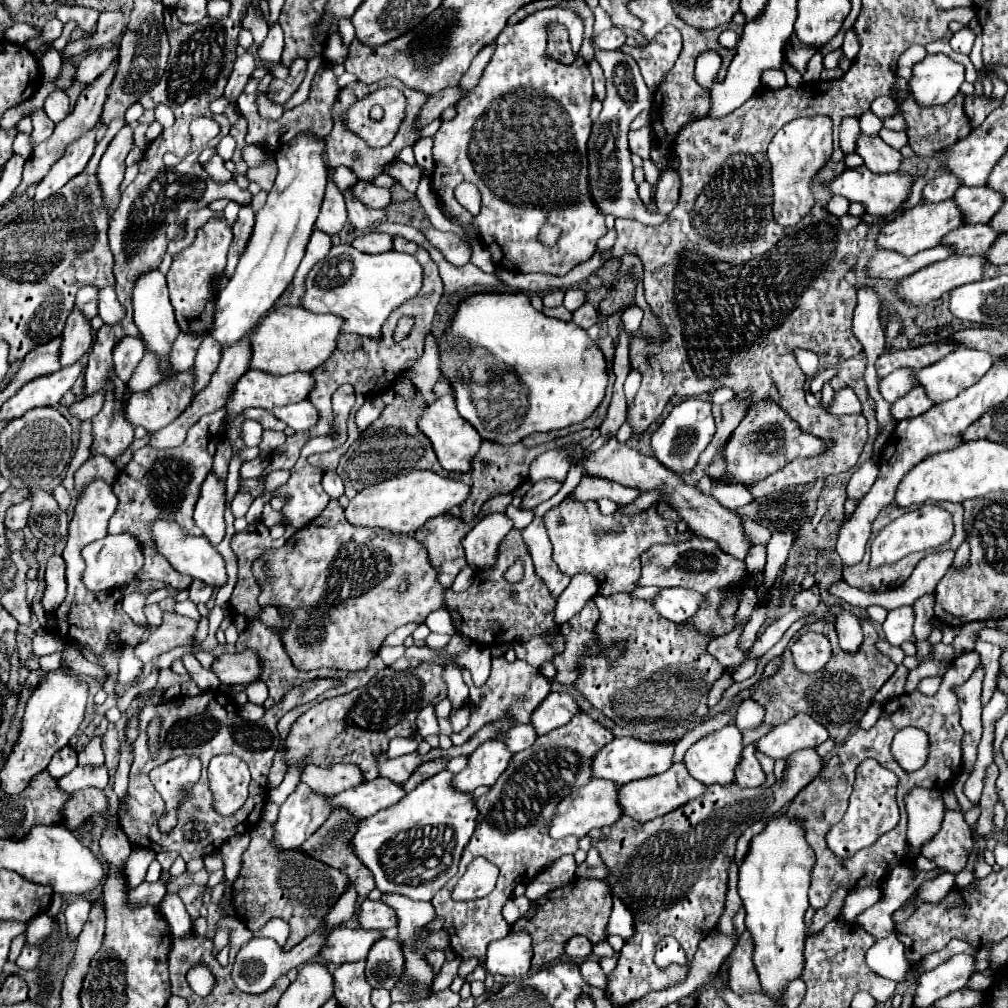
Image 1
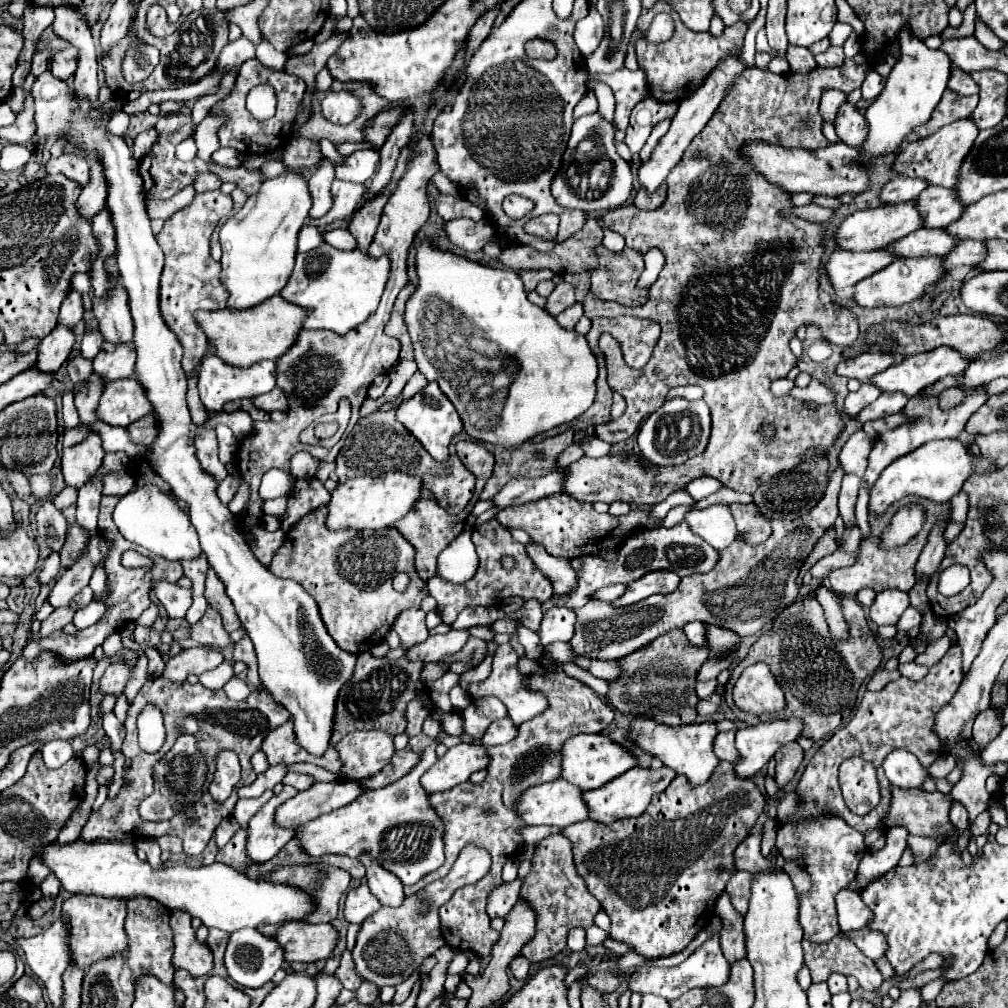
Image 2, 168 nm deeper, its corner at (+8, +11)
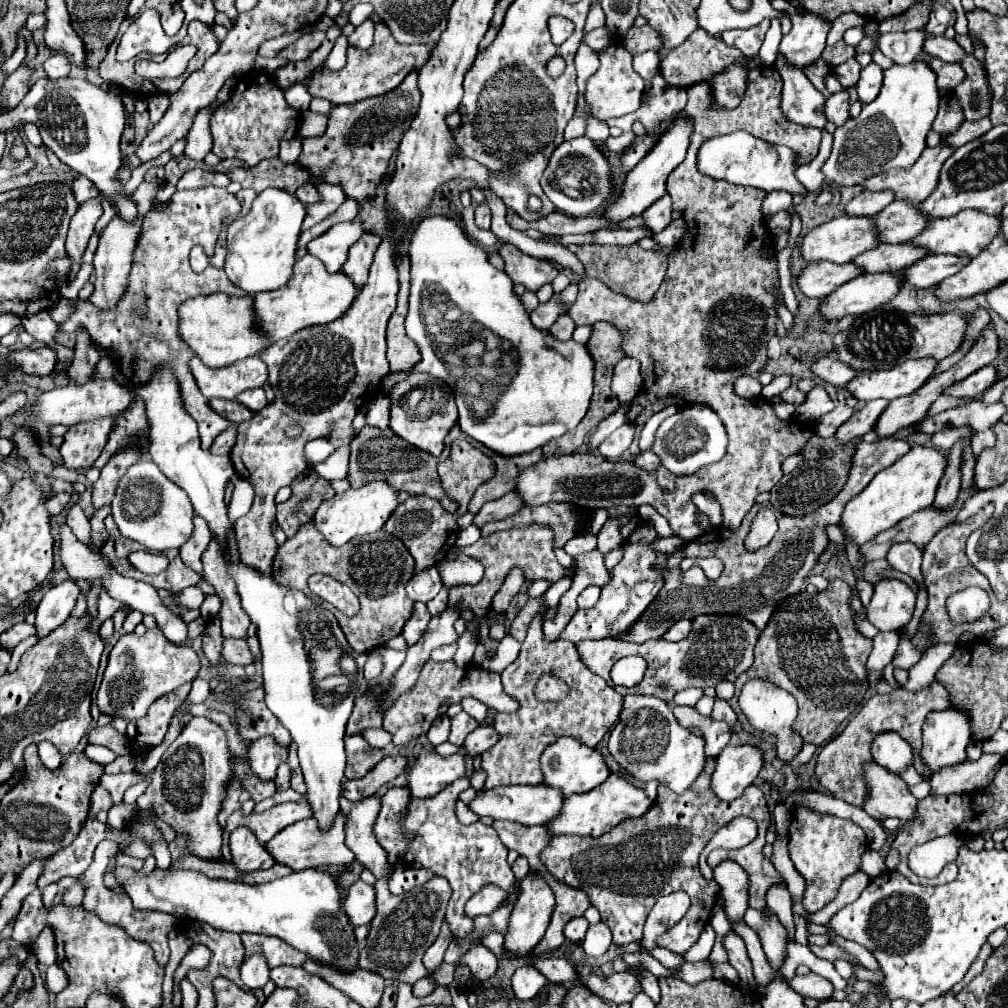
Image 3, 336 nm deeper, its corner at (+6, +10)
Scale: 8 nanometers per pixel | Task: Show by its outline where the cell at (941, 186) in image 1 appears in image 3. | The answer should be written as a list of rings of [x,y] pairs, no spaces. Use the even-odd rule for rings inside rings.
[[[862,191],[858,197],[854,197],[846,205],[848,215],[860,215],[860,217],[870,217],[878,215],[888,203],[894,201],[894,195],[890,191]]]

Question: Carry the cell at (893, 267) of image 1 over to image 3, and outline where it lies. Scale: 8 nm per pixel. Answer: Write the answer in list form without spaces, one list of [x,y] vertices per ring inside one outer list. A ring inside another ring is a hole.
[[[808,263],[808,267],[798,277],[798,285],[806,297],[824,299],[840,287],[840,283],[848,283],[848,279],[856,279],[860,275],[860,265],[856,263]]]

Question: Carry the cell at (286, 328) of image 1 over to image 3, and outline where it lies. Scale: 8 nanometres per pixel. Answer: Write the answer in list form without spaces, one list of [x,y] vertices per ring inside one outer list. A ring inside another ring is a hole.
[[[206,295],[190,299],[180,305],[178,331],[182,339],[194,349],[194,353],[212,369],[228,367],[244,357],[258,355],[264,347],[270,347],[268,339],[260,331],[252,331],[252,297],[230,297],[230,295]]]

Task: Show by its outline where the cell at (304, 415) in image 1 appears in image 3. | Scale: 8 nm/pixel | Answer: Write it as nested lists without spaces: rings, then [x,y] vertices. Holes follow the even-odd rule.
[[[252,389],[252,391],[244,391],[236,397],[238,403],[244,403],[248,409],[252,411],[262,411],[266,405],[268,405],[268,399],[266,399],[266,393],[264,389]]]

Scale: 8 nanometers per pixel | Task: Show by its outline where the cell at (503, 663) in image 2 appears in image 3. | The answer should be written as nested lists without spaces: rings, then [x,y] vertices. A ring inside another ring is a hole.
[[[430,659],[424,663],[416,687],[412,687],[408,695],[400,695],[400,699],[396,699],[396,703],[386,711],[384,729],[392,733],[394,745],[406,745],[412,739],[426,735],[434,719],[438,715],[444,715],[450,703],[460,703],[464,697],[474,697],[482,701],[488,709],[498,713],[512,713],[520,705],[516,703],[516,699],[512,699],[512,695],[504,695],[500,673],[478,669],[476,665],[466,665],[464,669],[458,669],[452,661],[436,663]]]

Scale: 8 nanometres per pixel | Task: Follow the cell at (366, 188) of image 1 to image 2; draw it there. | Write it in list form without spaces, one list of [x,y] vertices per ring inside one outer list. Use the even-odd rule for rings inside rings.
[[[334,180],[332,188],[330,188],[332,198],[334,198],[332,208],[322,218],[308,218],[308,224],[322,230],[324,226],[328,226],[334,220],[348,218],[356,210],[358,198],[362,198],[362,190],[364,190],[364,186],[358,186],[358,184],[352,184],[352,182]]]

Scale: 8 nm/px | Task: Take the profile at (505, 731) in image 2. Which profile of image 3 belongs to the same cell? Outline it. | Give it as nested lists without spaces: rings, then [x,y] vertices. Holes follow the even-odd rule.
[[[480,725],[466,737],[464,747],[474,757],[474,755],[480,755],[480,753],[488,751],[498,741],[500,741],[500,735],[496,735],[496,729],[492,725]]]

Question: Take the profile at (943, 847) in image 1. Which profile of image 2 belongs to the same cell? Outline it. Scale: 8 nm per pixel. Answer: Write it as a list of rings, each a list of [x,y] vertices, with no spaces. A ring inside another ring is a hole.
[[[890,786],[890,810],[884,816],[884,824],[890,826],[904,826],[910,834],[916,836],[944,836],[948,840],[950,832],[954,830],[948,812],[950,812],[950,796],[942,792],[924,792],[924,790],[902,790],[898,786]]]

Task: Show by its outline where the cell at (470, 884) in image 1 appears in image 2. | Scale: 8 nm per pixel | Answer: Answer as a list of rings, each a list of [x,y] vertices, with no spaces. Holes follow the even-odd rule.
[[[466,846],[460,852],[458,860],[454,862],[452,870],[444,878],[434,880],[428,886],[420,888],[418,894],[406,896],[402,906],[398,906],[398,908],[382,906],[380,910],[376,910],[360,926],[356,946],[352,950],[356,972],[358,972],[358,950],[360,948],[370,948],[374,952],[372,952],[370,960],[366,964],[362,964],[364,974],[366,974],[364,980],[368,980],[368,982],[376,984],[378,988],[382,988],[382,986],[398,986],[408,976],[412,976],[420,968],[422,960],[432,956],[434,950],[444,944],[442,930],[440,930],[440,920],[438,920],[438,908],[450,900],[454,890],[458,890],[466,884],[478,882],[478,878],[486,876],[486,870],[490,870],[490,856],[486,854],[486,850],[480,850],[476,846]]]

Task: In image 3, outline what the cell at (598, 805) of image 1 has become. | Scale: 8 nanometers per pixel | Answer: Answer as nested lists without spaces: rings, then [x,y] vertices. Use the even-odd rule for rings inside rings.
[[[540,783],[540,785],[510,785],[510,787],[494,787],[490,791],[484,791],[484,793],[478,793],[476,799],[470,803],[470,809],[484,817],[492,817],[492,819],[506,819],[506,821],[516,821],[516,823],[522,823],[522,825],[548,825],[552,823],[552,819],[556,819],[562,811],[562,805],[564,805],[564,795],[560,795],[560,791],[556,791],[556,787],[548,787],[546,783]]]

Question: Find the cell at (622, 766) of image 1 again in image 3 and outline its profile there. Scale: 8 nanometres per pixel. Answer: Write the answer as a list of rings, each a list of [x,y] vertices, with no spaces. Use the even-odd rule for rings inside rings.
[[[572,737],[556,739],[556,743],[550,743],[546,747],[546,751],[542,753],[542,771],[544,771],[544,781],[550,787],[558,787],[566,797],[594,789],[594,787],[602,785],[610,775],[604,755],[598,749],[584,747],[584,743],[580,743],[578,739],[572,739]]]

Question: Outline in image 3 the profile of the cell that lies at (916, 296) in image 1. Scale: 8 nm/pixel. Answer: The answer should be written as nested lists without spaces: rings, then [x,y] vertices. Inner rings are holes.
[[[880,273],[880,275],[860,275],[844,285],[840,285],[822,305],[822,315],[826,319],[840,319],[844,315],[862,315],[880,305],[890,303],[896,293],[904,287],[900,273]]]

